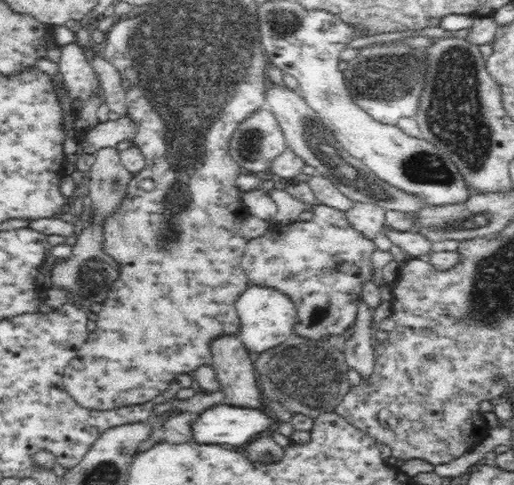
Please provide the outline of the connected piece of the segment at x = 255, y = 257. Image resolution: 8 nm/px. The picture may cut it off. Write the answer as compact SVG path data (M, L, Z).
M318 204L313 207L313 217L308 221L294 221L290 225L272 225L266 234L247 242L241 257L250 284L266 285L283 292L297 309L297 322L294 334L310 340L341 337L345 330L354 327L357 307L362 302L361 288L371 278L371 255L376 250L372 239L356 231L347 220L345 211Z

